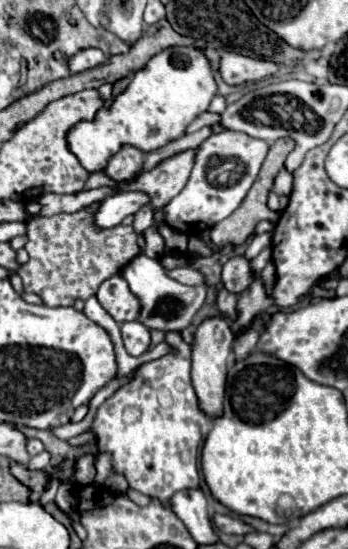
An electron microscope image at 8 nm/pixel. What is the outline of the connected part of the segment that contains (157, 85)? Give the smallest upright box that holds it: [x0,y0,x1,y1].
[69,46,215,172]

